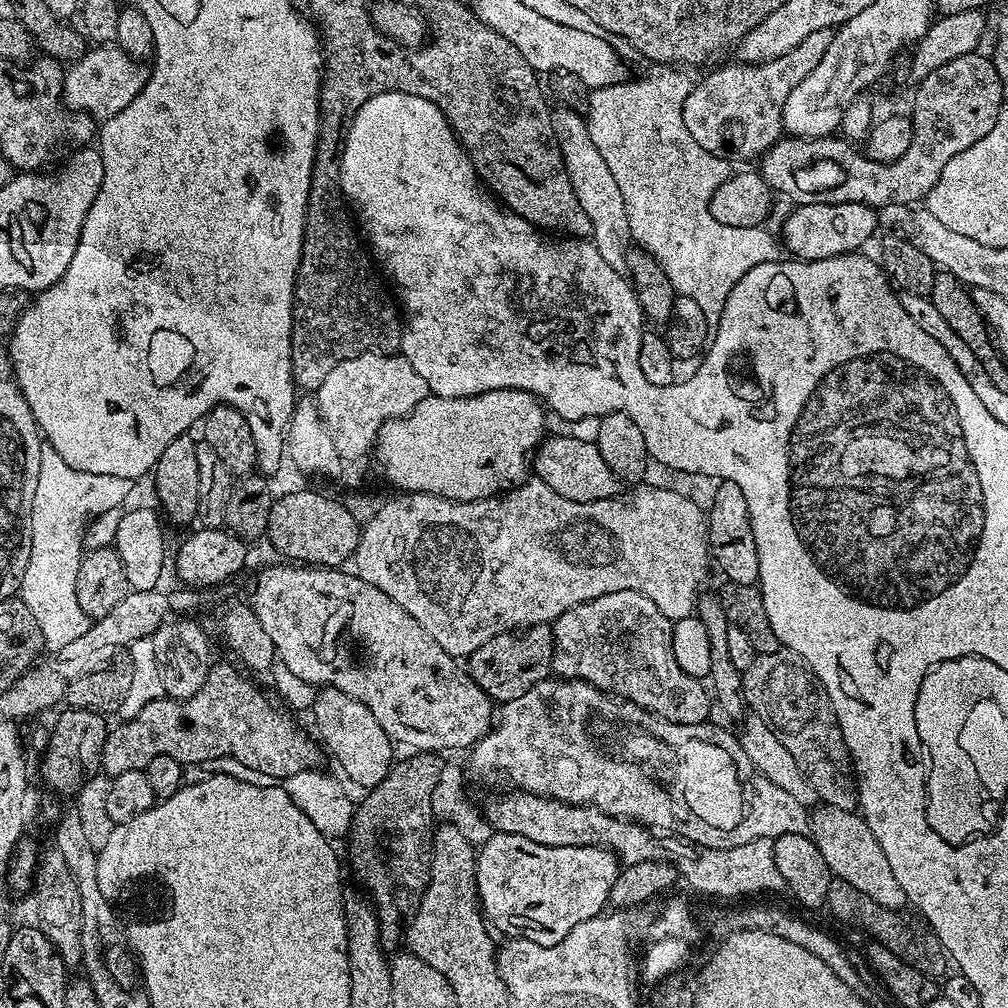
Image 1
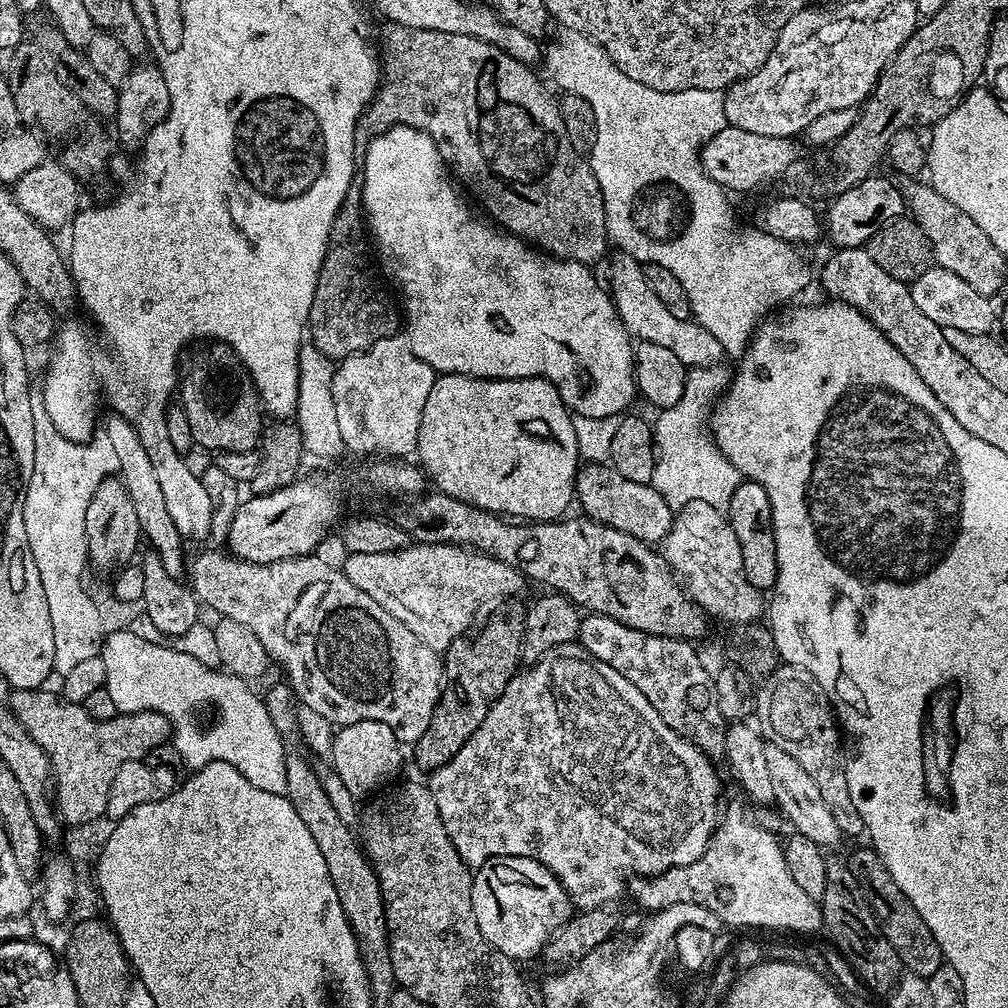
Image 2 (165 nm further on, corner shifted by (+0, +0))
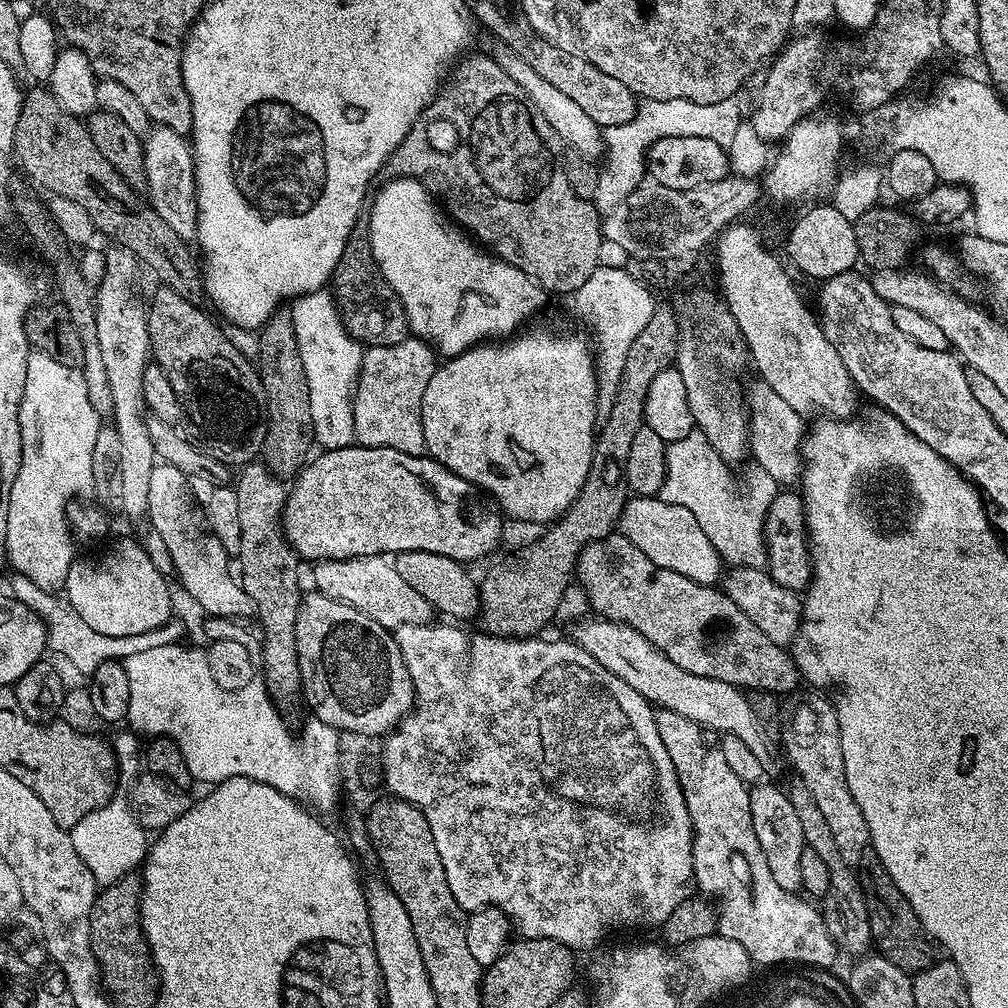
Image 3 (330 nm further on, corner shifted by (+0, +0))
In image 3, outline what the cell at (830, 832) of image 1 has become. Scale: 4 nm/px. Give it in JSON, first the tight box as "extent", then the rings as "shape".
{"extent":[574,618,776,774],"shape":[[[585,618],[579,621],[575,628],[574,643],[582,650],[586,650],[586,654],[590,654],[590,658],[602,662],[602,666],[606,666],[606,670],[610,670],[610,674],[616,674],[618,678],[622,678],[622,682],[626,682],[626,686],[638,690],[638,694],[642,694],[642,698],[646,698],[649,704],[657,709],[674,710],[678,714],[682,714],[682,718],[690,718],[703,728],[710,728],[717,734],[742,738],[742,743],[750,746],[750,751],[758,758],[765,773],[772,774],[772,771],[775,770],[776,756],[772,753],[771,746],[768,745],[768,736],[764,733],[764,728],[760,725],[760,720],[756,717],[751,702],[744,697],[747,695],[741,689],[726,682],[718,682],[714,678],[702,678],[698,674],[690,674],[686,670],[682,670],[682,666],[674,666],[674,662],[670,662],[670,658],[666,658],[666,654],[662,654],[653,644],[646,642],[646,638],[642,638],[642,634],[638,634],[638,630],[625,624],[603,618]]]}

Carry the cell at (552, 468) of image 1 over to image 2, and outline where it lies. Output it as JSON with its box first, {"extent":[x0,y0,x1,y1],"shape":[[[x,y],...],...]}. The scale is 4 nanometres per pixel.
{"extent":[575,463,673,546],"shape":[[[585,463],[577,471],[575,499],[584,507],[583,515],[607,528],[617,528],[652,546],[663,541],[672,528],[673,505],[657,494],[651,484],[638,484],[622,478],[616,469],[604,464]]]}

